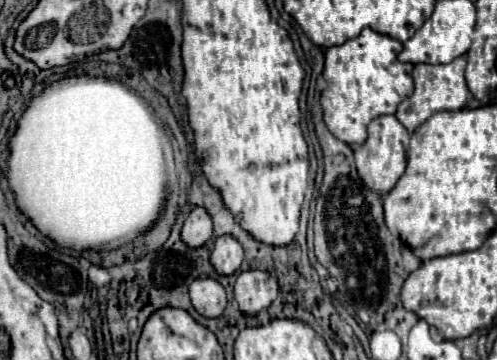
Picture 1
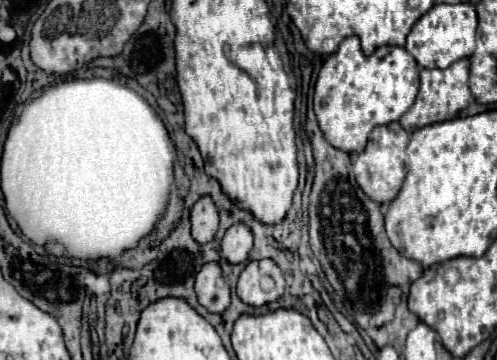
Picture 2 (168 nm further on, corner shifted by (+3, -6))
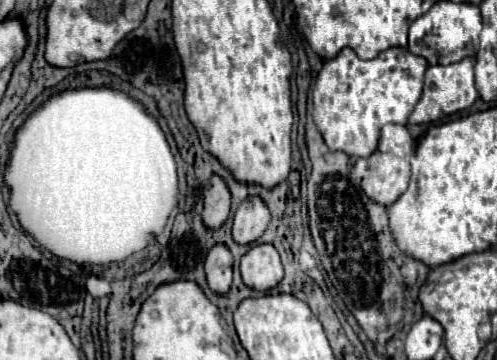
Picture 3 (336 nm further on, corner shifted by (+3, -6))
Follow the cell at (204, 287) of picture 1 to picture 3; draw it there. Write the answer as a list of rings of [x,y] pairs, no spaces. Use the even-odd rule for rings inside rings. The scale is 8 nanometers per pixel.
[[[216,244],[210,248],[206,256],[206,278],[214,292],[224,294],[232,284],[232,252],[224,244]]]

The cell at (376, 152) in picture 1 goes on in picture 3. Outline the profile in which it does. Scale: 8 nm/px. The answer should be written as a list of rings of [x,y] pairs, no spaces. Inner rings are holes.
[[[388,124],[388,126],[382,128],[382,138],[380,138],[380,144],[378,144],[376,152],[368,158],[356,160],[356,164],[352,168],[352,176],[362,186],[362,190],[368,194],[370,200],[374,200],[382,206],[390,206],[408,188],[408,182],[410,182],[410,156],[414,154],[414,150],[416,150],[416,140],[410,136],[406,126]]]

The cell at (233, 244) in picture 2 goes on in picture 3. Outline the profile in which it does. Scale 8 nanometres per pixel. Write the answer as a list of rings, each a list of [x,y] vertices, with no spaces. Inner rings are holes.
[[[252,196],[246,198],[234,216],[234,226],[232,226],[232,236],[238,244],[250,244],[256,242],[264,230],[270,224],[270,208],[264,204],[262,198]]]

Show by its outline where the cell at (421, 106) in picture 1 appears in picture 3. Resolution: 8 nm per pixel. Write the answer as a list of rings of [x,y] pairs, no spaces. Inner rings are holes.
[[[464,58],[456,64],[448,64],[448,66],[428,66],[426,70],[426,80],[424,80],[424,92],[422,98],[418,102],[418,106],[414,108],[412,116],[410,116],[410,124],[428,124],[434,122],[442,116],[466,110],[474,104],[474,100],[478,98],[476,86],[474,86],[474,58]]]

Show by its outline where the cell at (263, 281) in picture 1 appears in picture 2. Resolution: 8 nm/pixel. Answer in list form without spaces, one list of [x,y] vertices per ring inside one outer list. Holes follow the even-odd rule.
[[[272,260],[248,262],[240,272],[236,294],[244,304],[260,308],[264,304],[276,302],[284,292],[282,270]]]

